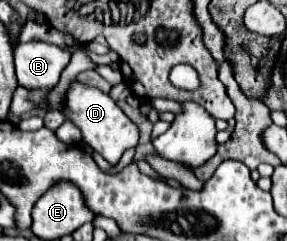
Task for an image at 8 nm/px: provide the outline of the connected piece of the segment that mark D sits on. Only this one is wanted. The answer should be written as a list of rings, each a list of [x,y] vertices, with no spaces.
[[[71,83],[69,91],[67,91],[65,115],[81,129],[83,143],[87,147],[91,147],[93,151],[101,153],[111,165],[115,165],[127,149],[137,147],[137,143],[139,143],[139,127],[117,107],[117,103],[107,93],[103,93],[95,87]]]

